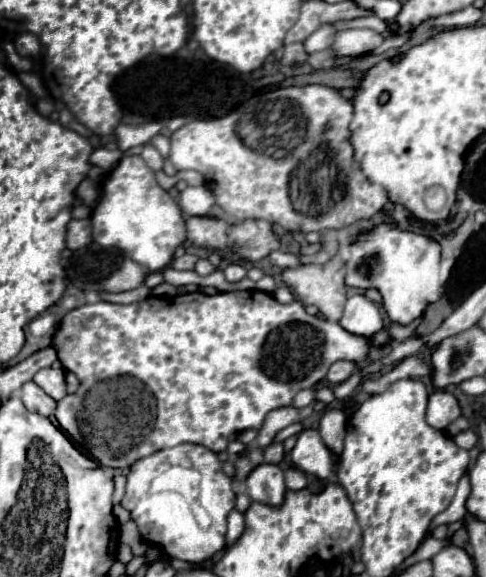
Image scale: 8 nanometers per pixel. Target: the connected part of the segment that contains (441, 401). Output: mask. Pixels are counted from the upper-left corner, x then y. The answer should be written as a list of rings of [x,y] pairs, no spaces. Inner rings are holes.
[[[434,391],[428,399],[428,411],[426,411],[426,421],[434,429],[446,429],[454,419],[460,417],[460,405],[454,395],[446,391]]]

